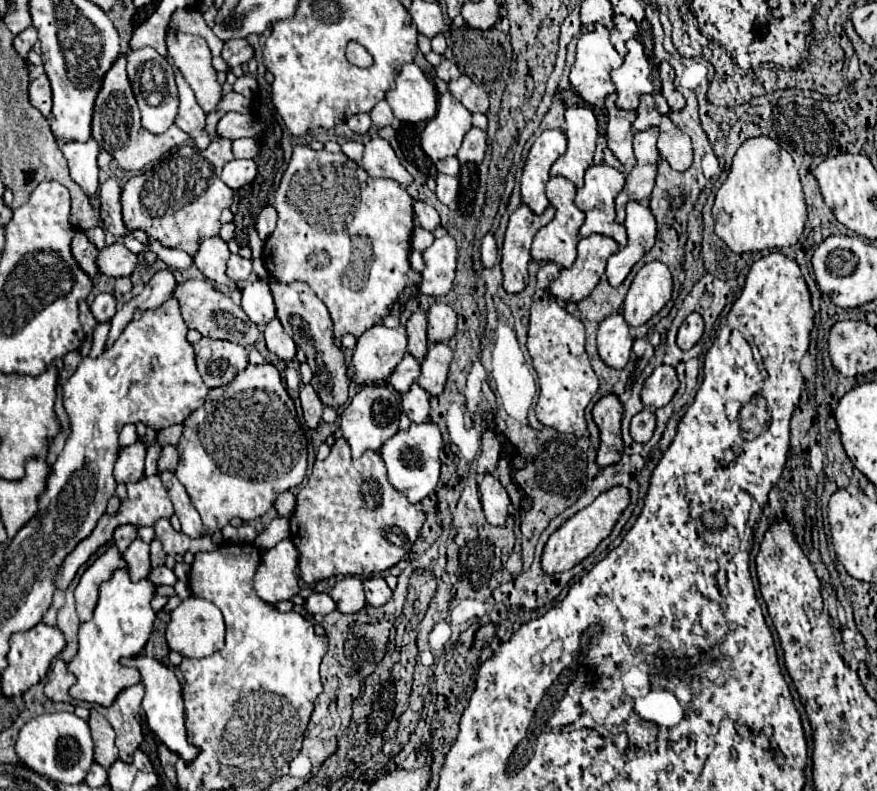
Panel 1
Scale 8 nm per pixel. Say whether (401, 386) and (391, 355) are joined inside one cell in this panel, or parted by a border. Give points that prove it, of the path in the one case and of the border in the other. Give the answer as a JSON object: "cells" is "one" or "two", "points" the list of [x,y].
{"cells":"two","points":[[388,381],[389,375],[391,375],[392,370],[395,369],[397,365],[399,365],[399,363],[403,360],[404,354],[407,352]]}

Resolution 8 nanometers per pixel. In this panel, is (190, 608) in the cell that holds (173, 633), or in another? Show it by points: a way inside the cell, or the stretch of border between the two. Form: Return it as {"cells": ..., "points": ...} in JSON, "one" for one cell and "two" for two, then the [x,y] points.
{"cells":"one","points":[[185,623]]}

